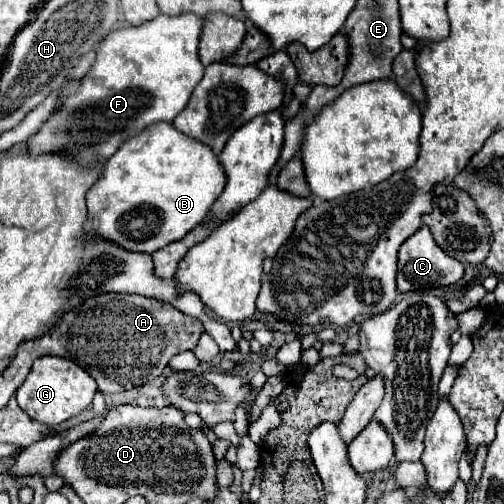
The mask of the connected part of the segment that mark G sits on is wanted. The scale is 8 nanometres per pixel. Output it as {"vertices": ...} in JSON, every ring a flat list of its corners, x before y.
{"vertices":[[42,356,34,360,30,374,26,376,24,384,16,390,16,400,32,420,54,428,60,422,86,410,92,404,94,394,96,394,96,382,76,362,58,356]]}

